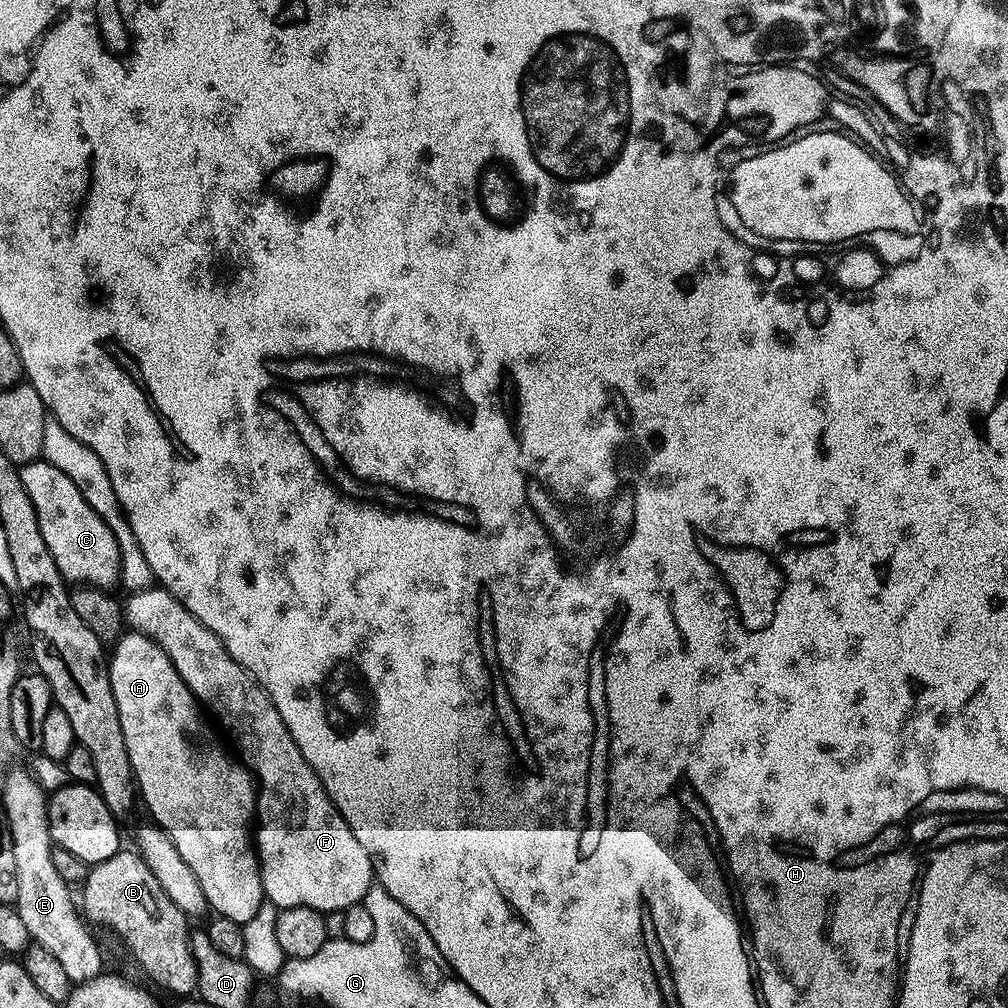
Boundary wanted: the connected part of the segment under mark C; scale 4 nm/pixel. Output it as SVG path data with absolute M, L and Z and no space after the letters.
M43 458L23 465L20 477L30 502L34 502L38 530L42 530L42 538L46 538L46 546L50 546L50 554L54 554L54 562L58 562L65 581L76 586L115 589L120 584L120 547L102 518L90 510L90 502L78 494L78 486L58 466Z

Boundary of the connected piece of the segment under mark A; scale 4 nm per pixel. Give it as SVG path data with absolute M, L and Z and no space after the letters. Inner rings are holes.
M125 631L115 641L107 657L108 681L122 722L122 738L130 754L130 766L139 799L148 807L153 821L167 832L178 846L178 854L186 858L186 866L194 870L208 899L208 907L217 916L225 916L243 926L258 913L264 898L260 857L256 855L250 825L256 810L256 785L252 773L239 759L227 756L220 748L208 748L208 724L196 695L182 682L168 652L149 636Z

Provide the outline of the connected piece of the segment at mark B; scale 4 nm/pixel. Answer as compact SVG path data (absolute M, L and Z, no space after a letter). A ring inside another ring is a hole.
M121 850L114 854L114 858L106 858L106 862L91 865L88 869L88 876L84 879L82 891L84 891L84 904L82 900L83 915L87 917L93 925L101 924L102 927L109 928L112 932L117 932L117 934L124 939L125 946L132 951L133 958L140 963L141 970L144 971L158 987L165 988L168 992L173 992L173 994L176 995L176 998L188 998L196 992L196 963L194 962L194 954L192 953L190 927L188 928L188 924L190 924L189 917L185 916L182 910L178 910L178 906L174 906L174 902L170 902L166 890L162 890L158 878L154 878L154 874L150 874L150 866L146 866L146 862L140 855L132 850L129 850L129 852L127 852L127 850Z

